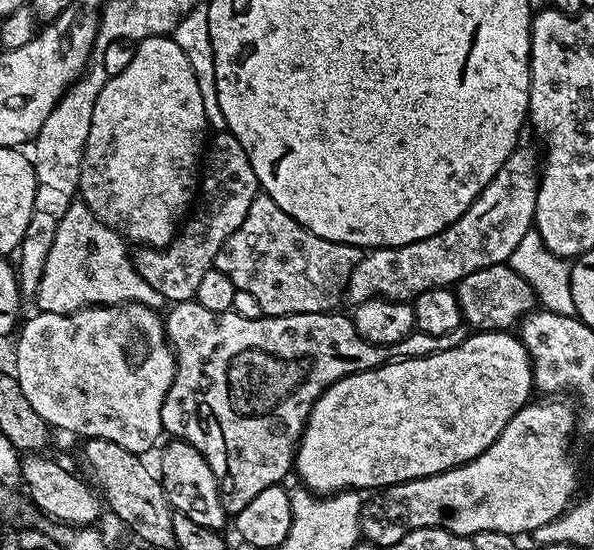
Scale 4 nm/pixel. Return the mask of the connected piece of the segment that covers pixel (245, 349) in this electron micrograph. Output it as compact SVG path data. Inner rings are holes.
M192 302L190 305L184 306L183 311L175 319L175 331L170 332L169 339L173 344L175 353L175 376L173 383L169 389L169 393L163 402L163 422L171 425L179 419L179 415L175 412L175 407L183 407L183 415L191 423L199 423L203 419L203 403L207 403L207 419L211 424L207 427L207 447L205 446L205 454L209 465L213 469L215 479L219 482L219 497L221 505L227 510L228 516L234 517L241 509L245 509L245 505L249 505L249 501L253 501L253 497L257 497L257 493L270 487L278 487L282 479L287 473L293 470L295 465L295 451L299 448L299 439L303 436L303 430L307 424L309 413L313 409L313 405L317 401L317 397L321 397L321 393L325 389L329 389L329 385L333 385L337 381L341 381L347 375L352 375L358 371L368 371L374 367L379 367L382 363L390 363L397 359L416 359L417 357L425 357L433 353L441 353L445 349L453 349L457 345L461 345L461 341L465 341L469 334L466 326L453 329L453 333L421 333L420 331L412 331L409 337L405 337L401 342L394 343L386 347L385 345L377 345L365 341L365 337L361 337L361 333L357 333L355 326L351 324L350 318L345 314L332 313L330 311L322 311L321 313L297 313L296 315L263 315L259 319L250 319L247 315L238 315L238 310L232 309L225 313L213 313L213 309L205 309L200 303Z

